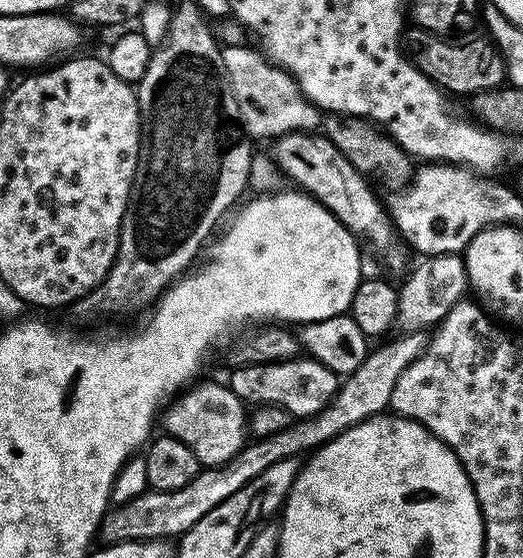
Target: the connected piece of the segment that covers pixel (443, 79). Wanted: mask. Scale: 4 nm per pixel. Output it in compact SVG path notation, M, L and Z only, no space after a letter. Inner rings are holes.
M412 25L403 32L402 50L431 83L453 96L456 94L471 97L479 91L489 91L501 86L506 79L504 58L500 56L495 43L484 37L471 39L453 41L451 38L435 35ZM468 41L469 43L464 43Z

